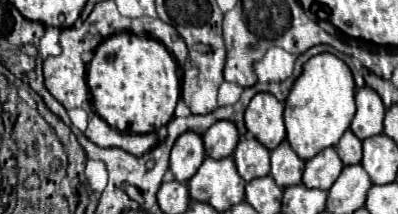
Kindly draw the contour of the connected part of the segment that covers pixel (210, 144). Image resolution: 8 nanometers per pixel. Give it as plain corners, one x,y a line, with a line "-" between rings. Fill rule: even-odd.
220,120
202,134
202,140
204,140
206,154
212,156
214,160
222,160
224,156
232,156
238,144
238,130
234,122

